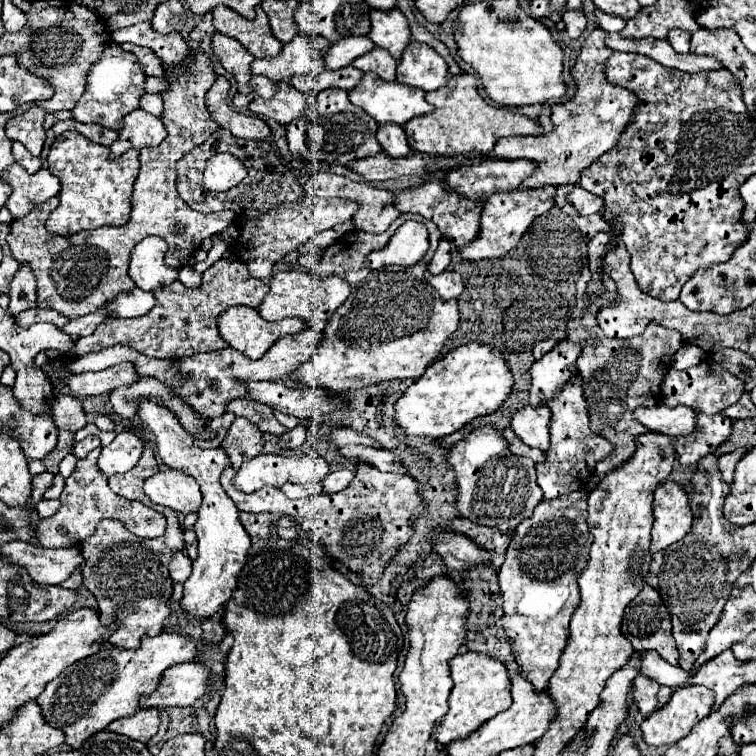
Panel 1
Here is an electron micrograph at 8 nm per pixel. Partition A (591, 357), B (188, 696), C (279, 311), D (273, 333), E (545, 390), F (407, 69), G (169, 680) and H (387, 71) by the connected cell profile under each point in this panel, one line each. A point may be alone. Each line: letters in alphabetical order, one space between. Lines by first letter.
A
B G
C
D
E
F
H

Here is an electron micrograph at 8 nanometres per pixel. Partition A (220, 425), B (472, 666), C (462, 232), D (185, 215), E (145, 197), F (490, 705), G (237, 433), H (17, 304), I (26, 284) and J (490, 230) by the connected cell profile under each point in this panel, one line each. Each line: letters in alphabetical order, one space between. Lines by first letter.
A
B F
C
D E
G
H I
J

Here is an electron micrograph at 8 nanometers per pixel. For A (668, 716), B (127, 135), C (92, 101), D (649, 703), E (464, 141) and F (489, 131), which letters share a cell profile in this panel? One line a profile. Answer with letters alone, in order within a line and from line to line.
A
B
C
D
E F

